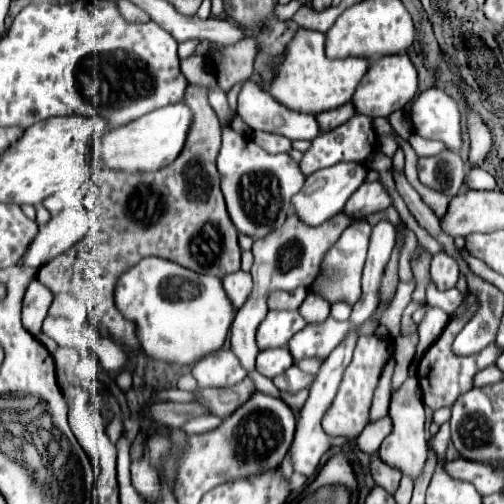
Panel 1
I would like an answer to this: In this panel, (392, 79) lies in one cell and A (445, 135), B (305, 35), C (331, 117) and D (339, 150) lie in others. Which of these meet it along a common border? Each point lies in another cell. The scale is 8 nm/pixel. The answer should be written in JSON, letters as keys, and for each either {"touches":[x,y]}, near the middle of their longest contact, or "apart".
{"A":{"touches":[413,98]},"B":{"touches":[361,80]},"C":{"touches":[354,106]},"D":{"touches":[365,114]}}

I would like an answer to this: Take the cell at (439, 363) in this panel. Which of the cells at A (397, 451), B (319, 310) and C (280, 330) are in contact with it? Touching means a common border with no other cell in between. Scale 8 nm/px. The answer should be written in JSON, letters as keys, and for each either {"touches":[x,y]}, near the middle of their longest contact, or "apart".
{"A":{"touches":[420,391]},"B":"apart","C":"apart"}

